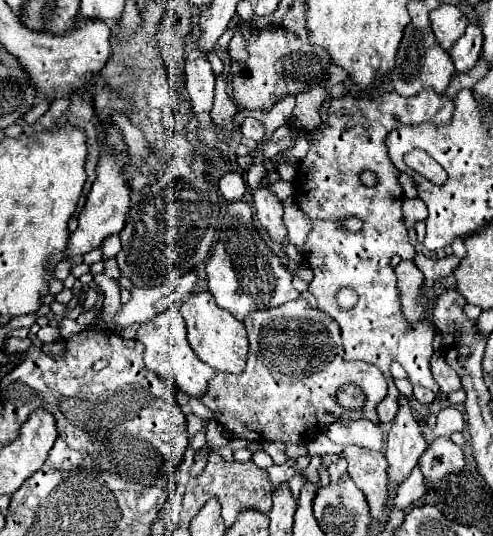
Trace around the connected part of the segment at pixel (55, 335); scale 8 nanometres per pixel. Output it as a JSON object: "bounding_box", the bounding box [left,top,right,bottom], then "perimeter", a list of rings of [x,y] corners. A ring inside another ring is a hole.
{"bounding_box":[36,325,60,343],"perimeter":[[[48,325],[48,327],[42,327],[42,329],[36,333],[36,337],[38,337],[42,343],[52,343],[52,341],[58,341],[58,339],[60,339],[60,331]]]}

